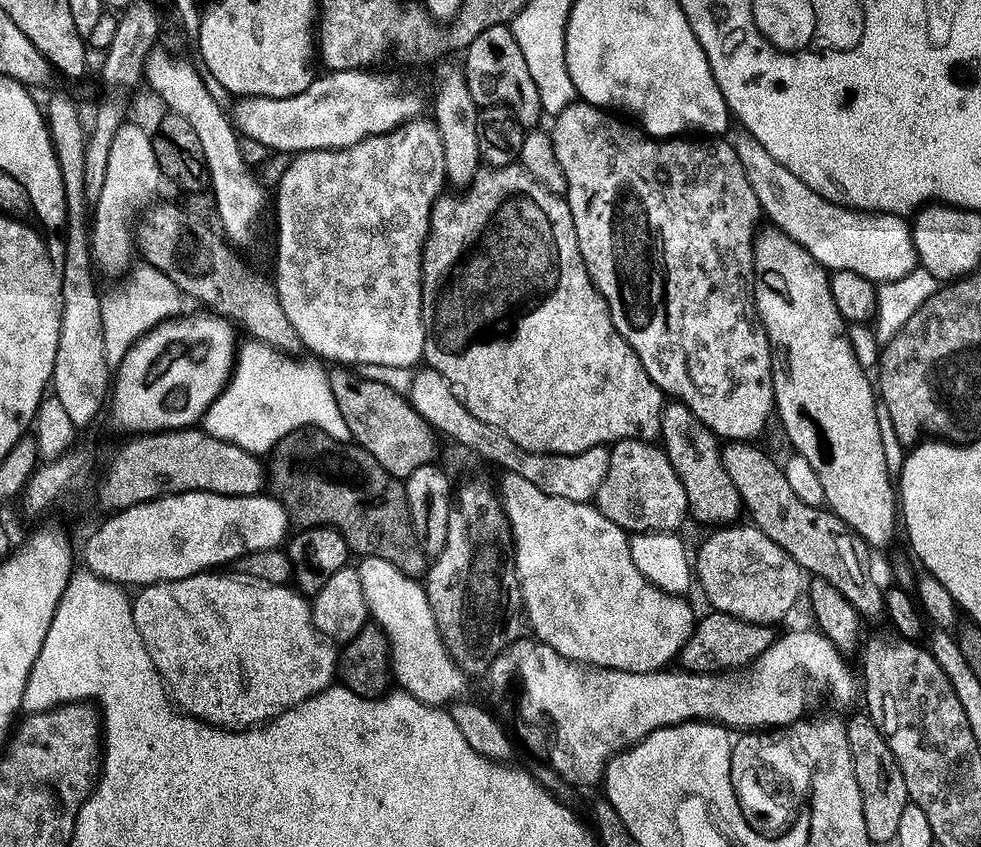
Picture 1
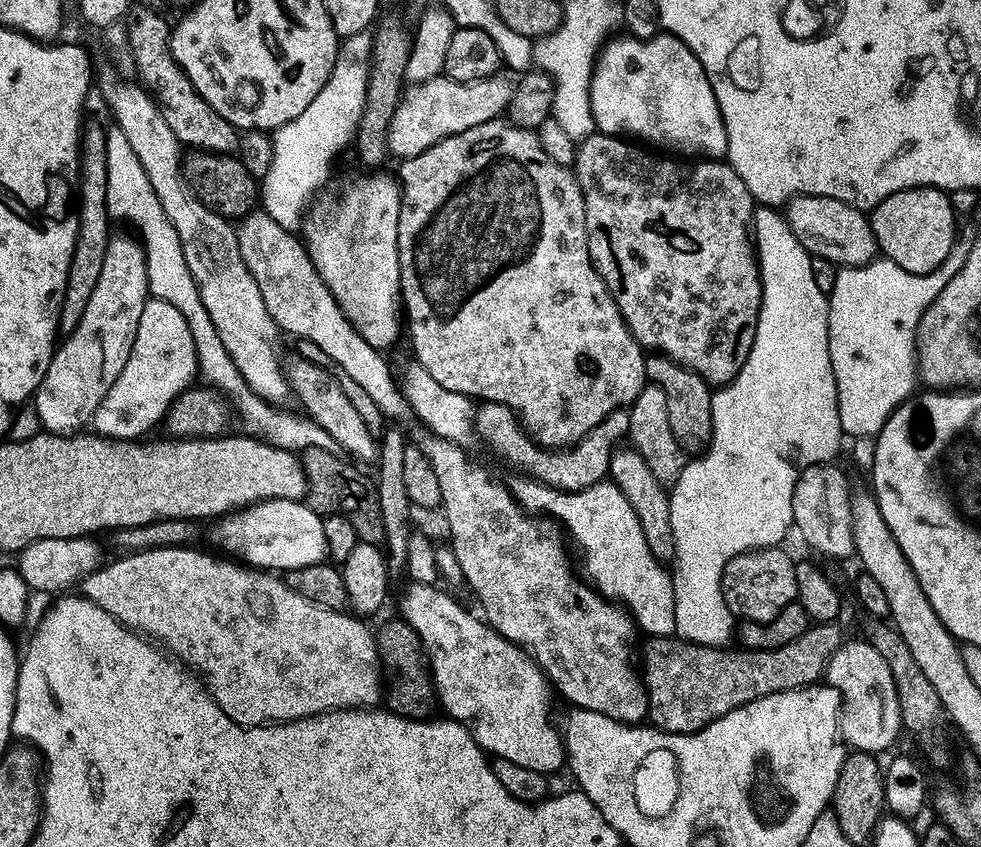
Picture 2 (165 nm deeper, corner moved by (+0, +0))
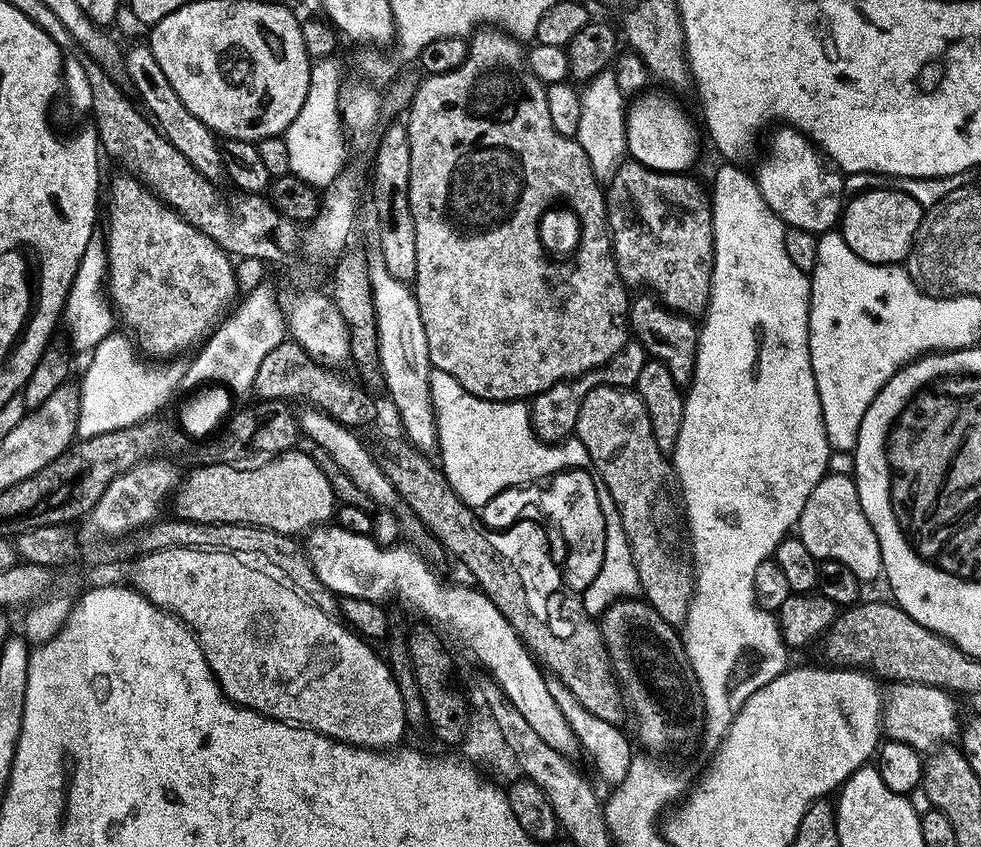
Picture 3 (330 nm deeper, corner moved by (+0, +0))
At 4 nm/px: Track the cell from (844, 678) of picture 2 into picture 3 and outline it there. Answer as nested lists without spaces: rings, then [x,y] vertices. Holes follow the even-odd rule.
[[[896,682],[891,685],[892,693],[887,693],[884,702],[882,728],[888,740],[906,742],[906,746],[914,746],[917,752],[928,754],[937,746],[947,745],[957,739],[962,728],[962,719],[956,713],[953,693],[943,688],[926,686],[925,684],[905,684]]]

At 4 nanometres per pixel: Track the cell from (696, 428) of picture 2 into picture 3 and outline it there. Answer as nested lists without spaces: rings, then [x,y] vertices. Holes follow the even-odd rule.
[[[640,294],[631,301],[628,322],[635,339],[644,347],[649,357],[662,362],[670,370],[674,382],[681,386],[692,383],[692,371],[696,369],[696,351],[700,345],[698,324],[693,317],[673,308],[667,308],[660,299],[651,294]]]

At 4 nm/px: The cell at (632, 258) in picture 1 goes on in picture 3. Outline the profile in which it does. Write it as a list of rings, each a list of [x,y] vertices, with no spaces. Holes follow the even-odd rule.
[[[631,158],[625,159],[624,163],[617,168],[606,188],[606,199],[608,202],[608,221],[612,231],[612,249],[616,255],[616,265],[618,274],[624,280],[629,289],[647,290],[651,295],[656,296],[667,308],[673,308],[676,312],[682,312],[686,316],[695,317],[696,312],[703,313],[710,303],[712,294],[712,255],[714,246],[712,245],[712,206],[710,196],[707,191],[700,189],[700,184],[696,180],[691,180],[691,175],[678,172],[655,172],[646,165],[640,164]]]

